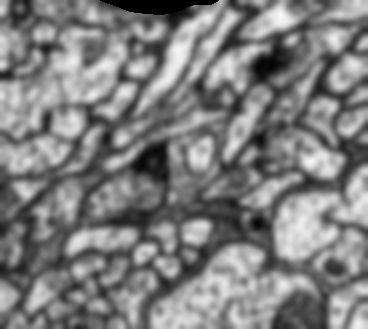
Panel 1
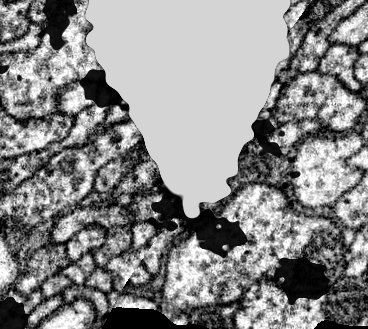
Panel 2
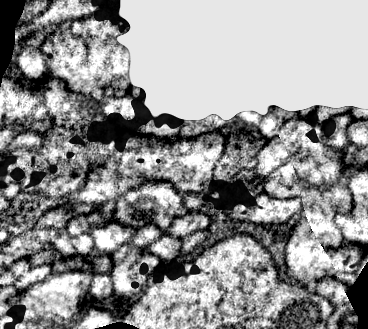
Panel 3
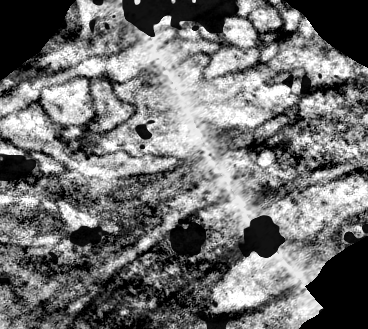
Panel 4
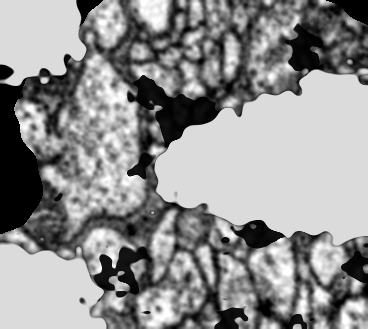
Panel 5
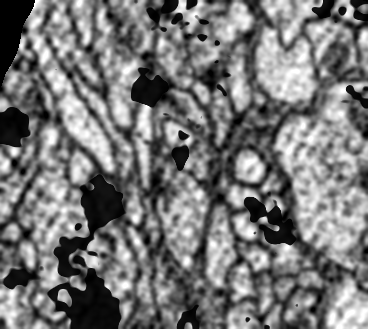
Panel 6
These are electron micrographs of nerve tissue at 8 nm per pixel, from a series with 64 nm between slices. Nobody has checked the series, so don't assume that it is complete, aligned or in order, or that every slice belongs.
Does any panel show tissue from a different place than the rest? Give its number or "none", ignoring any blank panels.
4

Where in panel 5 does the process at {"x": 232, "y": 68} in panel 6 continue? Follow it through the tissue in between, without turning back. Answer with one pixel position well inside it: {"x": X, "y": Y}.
{"x": 160, "y": 245}

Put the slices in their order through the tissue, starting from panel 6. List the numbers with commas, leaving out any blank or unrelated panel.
6, 1, 2, 5, 3

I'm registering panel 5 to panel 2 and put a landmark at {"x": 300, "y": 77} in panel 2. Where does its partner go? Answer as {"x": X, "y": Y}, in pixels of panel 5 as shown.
{"x": 198, "y": 300}

